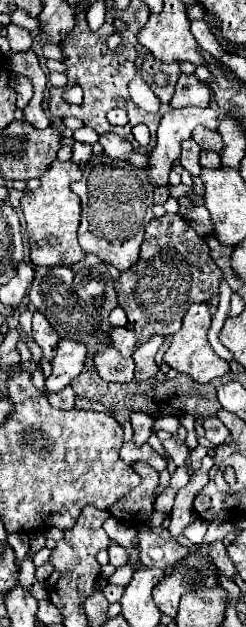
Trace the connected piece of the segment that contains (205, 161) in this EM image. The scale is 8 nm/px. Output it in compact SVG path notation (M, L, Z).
M202 150L202 160L200 160L200 164L204 166L204 168L214 168L214 166L220 166L220 154L218 152L214 152L214 150Z

